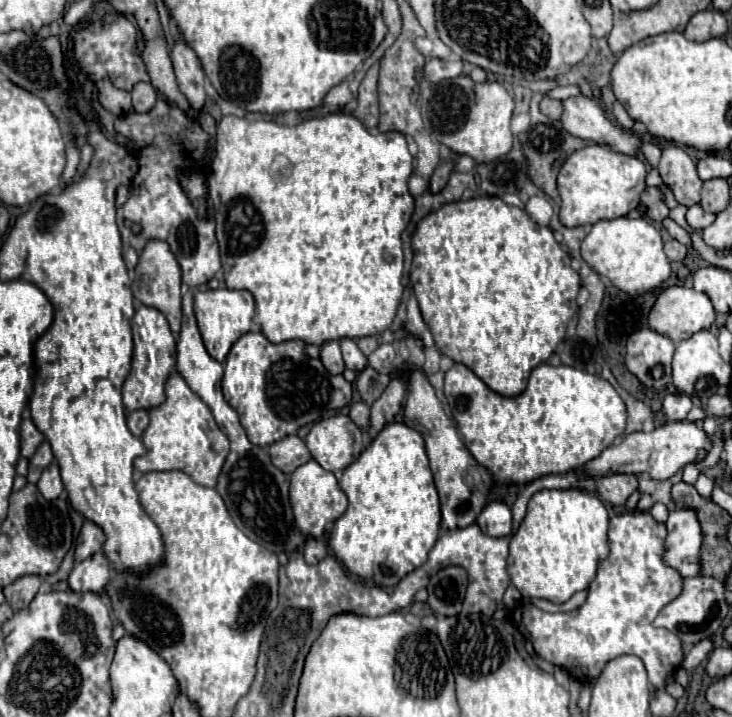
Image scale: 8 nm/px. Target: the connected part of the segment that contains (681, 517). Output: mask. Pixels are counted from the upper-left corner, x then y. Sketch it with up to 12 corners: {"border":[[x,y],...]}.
{"border":[[693,508],[667,518],[665,562],[701,574],[703,528]]}

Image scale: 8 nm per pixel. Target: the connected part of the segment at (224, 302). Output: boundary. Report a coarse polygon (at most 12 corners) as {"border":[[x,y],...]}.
{"border":[[199,290],[195,316],[205,348],[223,362],[251,330],[249,290]]}

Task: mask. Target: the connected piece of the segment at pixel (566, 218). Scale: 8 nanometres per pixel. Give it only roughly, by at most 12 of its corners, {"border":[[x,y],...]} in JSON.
{"border":[[605,144],[575,150],[557,176],[561,224],[627,216],[647,164]]}

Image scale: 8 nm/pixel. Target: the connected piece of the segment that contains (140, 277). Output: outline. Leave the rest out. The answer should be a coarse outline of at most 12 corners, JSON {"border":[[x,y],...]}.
{"border":[[165,240],[139,254],[133,296],[181,330],[181,266]]}

